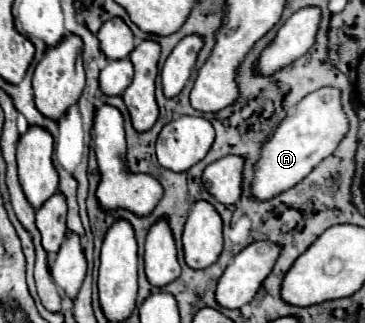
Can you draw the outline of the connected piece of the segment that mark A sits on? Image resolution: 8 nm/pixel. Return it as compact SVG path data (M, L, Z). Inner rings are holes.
M318 89L306 95L296 107L294 113L288 113L272 137L264 143L262 155L254 165L254 181L250 195L256 201L268 201L294 185L298 185L322 159L326 159L348 133L348 119L340 105L338 89Z

